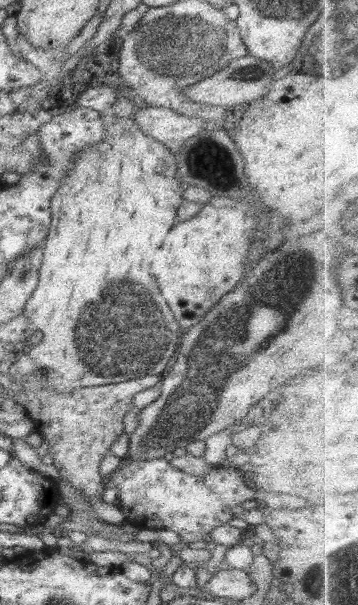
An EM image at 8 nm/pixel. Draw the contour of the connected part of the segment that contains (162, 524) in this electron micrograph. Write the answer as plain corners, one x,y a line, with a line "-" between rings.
164,458
123,461
106,478
106,485
121,490
119,507
125,521
131,521
141,529
173,530
182,542
198,546
203,545
204,538
213,528
223,526
233,518
231,508
247,500
259,499
259,491
249,485
237,468
212,467
206,476
199,478
177,470

